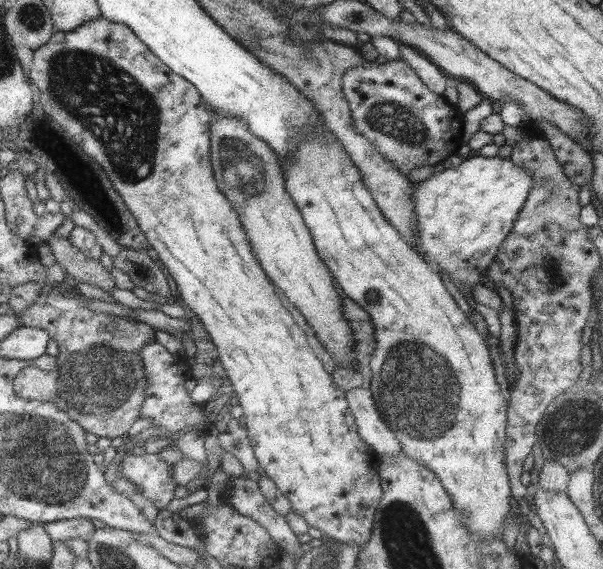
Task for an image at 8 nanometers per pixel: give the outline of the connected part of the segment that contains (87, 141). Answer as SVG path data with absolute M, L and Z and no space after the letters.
M95 18L93 21L86 21L82 26L77 26L71 32L58 31L53 34L51 40L39 49L32 52L32 64L29 68L30 82L33 82L38 91L37 102L42 106L43 112L51 116L65 133L73 138L73 142L87 154L91 156L105 172L111 182L115 192L119 193L121 201L135 217L139 231L145 235L147 243L157 253L158 259L167 268L171 278L175 281L179 298L185 302L197 316L205 332L209 335L211 342L216 348L218 359L220 360L229 389L234 392L237 402L242 408L242 417L245 418L246 436L248 442L253 447L252 452L258 466L263 469L263 473L273 483L275 487L287 498L292 512L301 516L306 525L316 528L328 539L347 544L347 546L363 546L371 536L373 526L373 516L379 506L383 496L380 484L377 454L373 453L373 448L368 444L363 444L359 436L358 428L355 424L351 408L345 399L344 391L331 380L331 376L323 370L321 362L315 358L311 348L307 346L303 330L295 326L291 316L285 312L285 308L277 302L269 282L265 280L265 274L261 272L262 267L253 248L249 244L243 228L240 226L240 219L237 218L236 211L233 210L229 200L221 194L217 187L216 179L211 174L211 164L209 164L209 123L212 123L212 114L209 106L200 98L199 92L187 79L180 78L180 75L169 70L161 59L152 53L145 46L144 42L133 34L127 26L120 23L108 22L107 19Z

